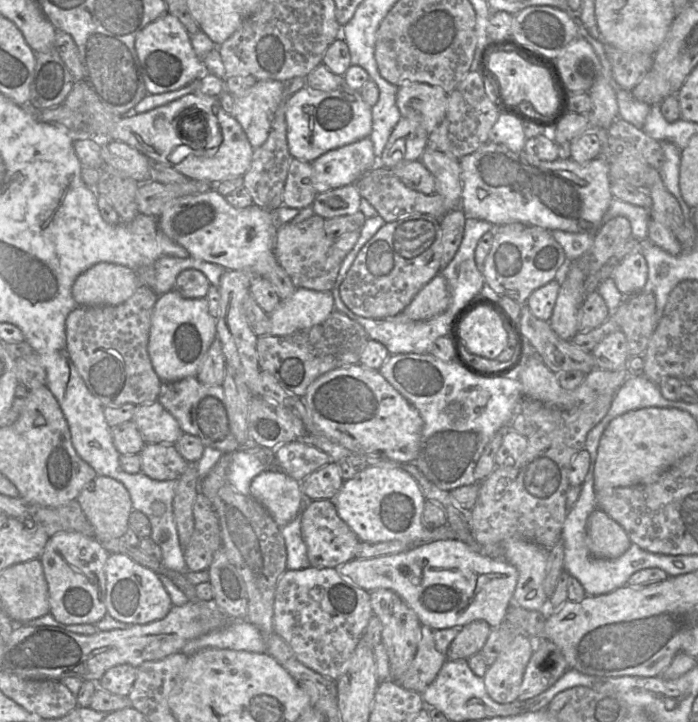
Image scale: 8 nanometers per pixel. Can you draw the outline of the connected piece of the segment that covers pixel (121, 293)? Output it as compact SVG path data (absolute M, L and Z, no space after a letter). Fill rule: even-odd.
M103 262L77 277L72 296L78 306L116 306L128 300L139 285L132 269Z

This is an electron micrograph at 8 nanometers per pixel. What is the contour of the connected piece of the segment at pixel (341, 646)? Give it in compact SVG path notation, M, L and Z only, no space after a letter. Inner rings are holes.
M308 567L304 569L298 570L286 570L282 576L280 577L276 591L275 591L275 600L274 600L274 628L278 635L287 642L287 644L291 647L293 652L295 653L297 659L307 666L308 668L312 669L313 671L329 678L334 681L337 681L339 676L344 671L347 662L349 661L350 657L352 656L358 642L361 640L363 633L366 629L366 626L373 615L371 602L370 602L370 592L360 588L353 582L344 578L340 573L337 571L336 568L314 568Z

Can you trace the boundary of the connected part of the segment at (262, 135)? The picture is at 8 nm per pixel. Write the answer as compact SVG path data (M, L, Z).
M260 80L242 97L234 97L232 116L241 125L253 149L267 140L274 114L286 99L283 83L277 80Z

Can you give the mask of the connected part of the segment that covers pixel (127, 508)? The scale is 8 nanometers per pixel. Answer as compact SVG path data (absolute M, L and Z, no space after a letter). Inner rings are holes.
M97 475L81 490L76 501L99 543L121 538L126 532L133 508L127 489L119 481Z

